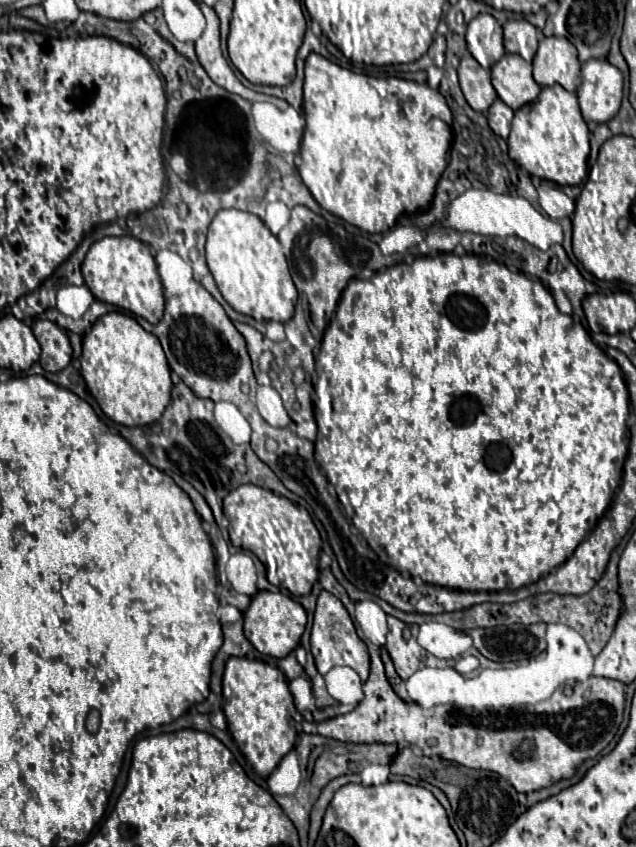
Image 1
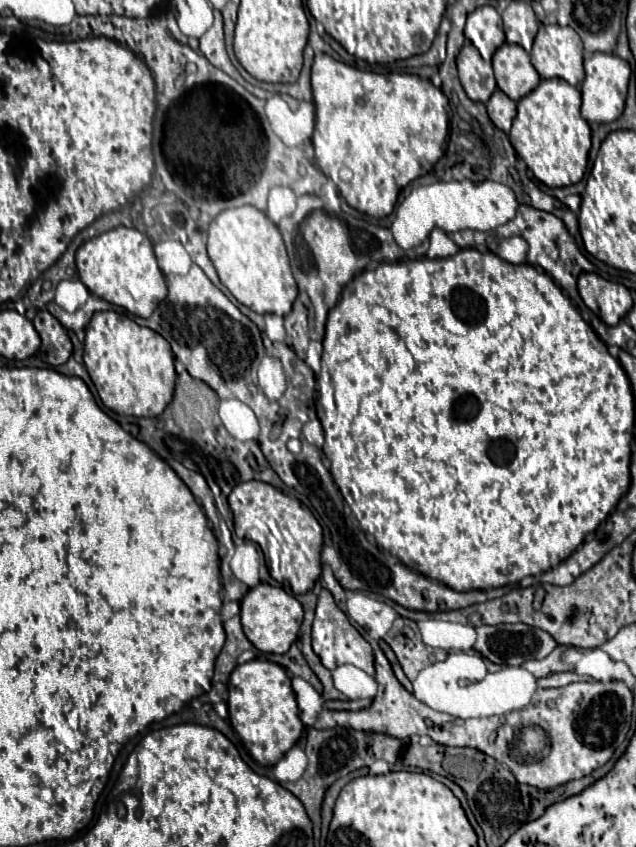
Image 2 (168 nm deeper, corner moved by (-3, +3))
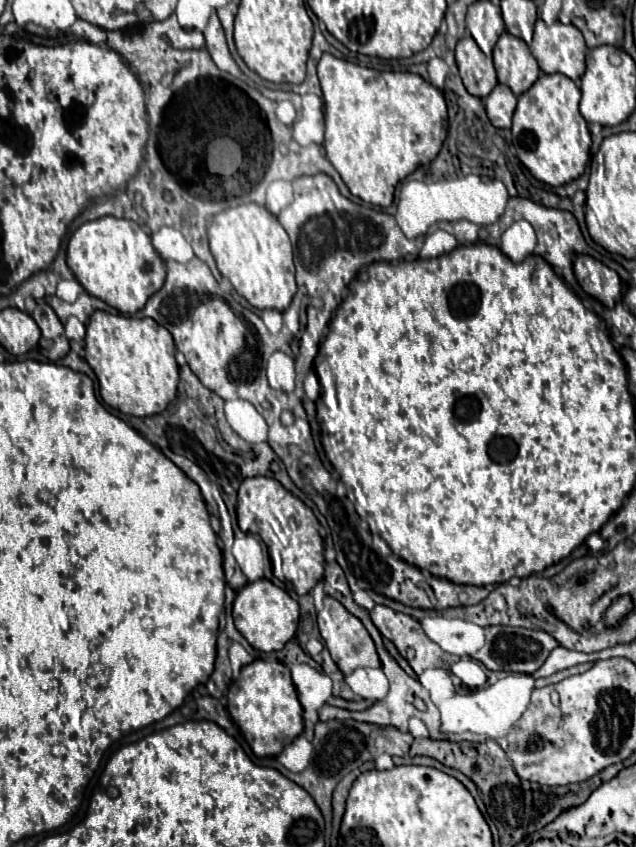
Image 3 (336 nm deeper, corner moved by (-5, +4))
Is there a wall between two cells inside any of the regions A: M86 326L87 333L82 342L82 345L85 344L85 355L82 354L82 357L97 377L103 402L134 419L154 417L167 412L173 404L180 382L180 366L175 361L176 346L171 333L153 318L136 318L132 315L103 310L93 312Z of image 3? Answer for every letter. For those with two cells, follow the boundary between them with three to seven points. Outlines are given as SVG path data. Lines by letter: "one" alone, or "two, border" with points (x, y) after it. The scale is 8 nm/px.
A: one

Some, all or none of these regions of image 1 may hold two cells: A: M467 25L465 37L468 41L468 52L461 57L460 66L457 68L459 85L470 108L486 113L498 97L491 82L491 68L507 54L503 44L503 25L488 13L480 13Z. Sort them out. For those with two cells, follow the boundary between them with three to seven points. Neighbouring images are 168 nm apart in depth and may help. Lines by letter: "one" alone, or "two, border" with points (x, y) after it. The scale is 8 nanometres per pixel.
A: two, border (467, 53), (482, 67), (490, 71)

